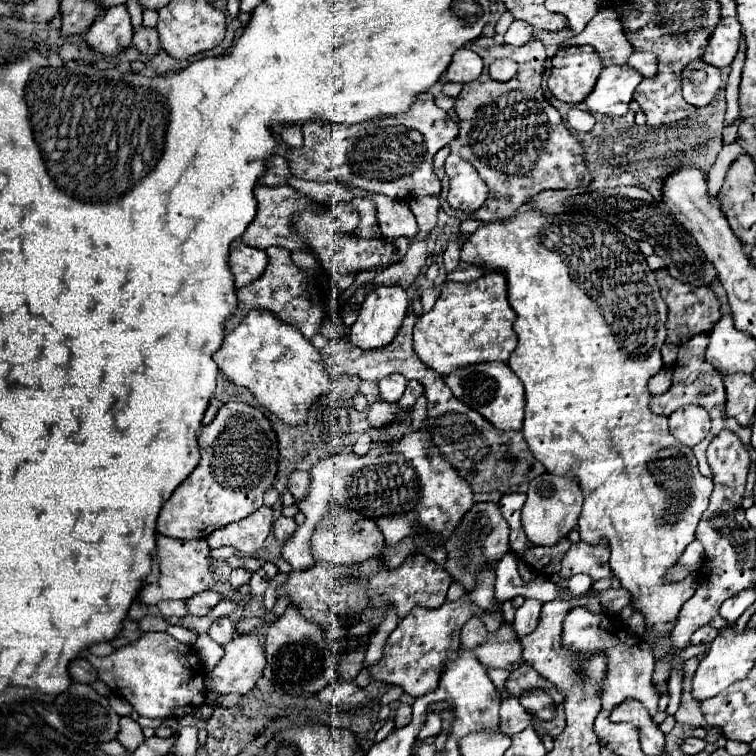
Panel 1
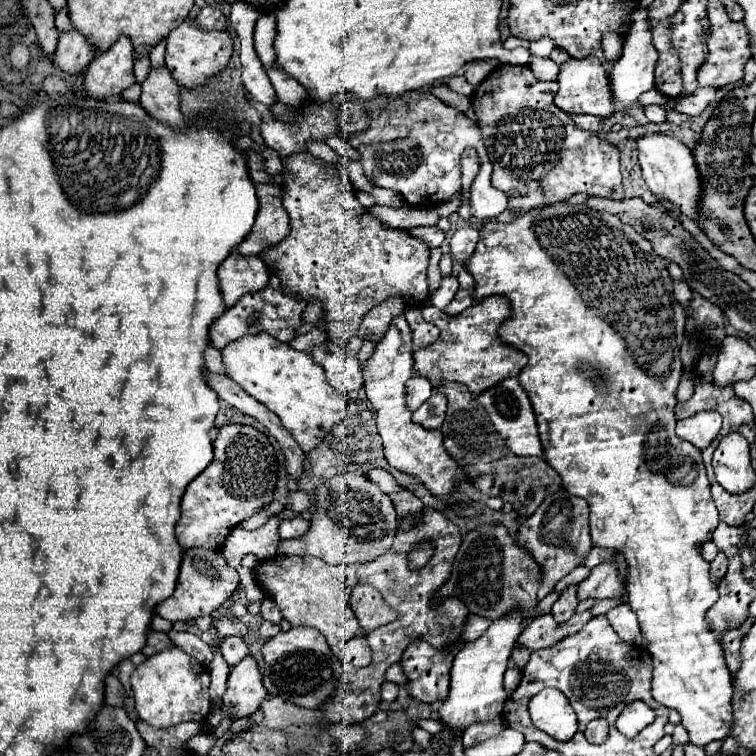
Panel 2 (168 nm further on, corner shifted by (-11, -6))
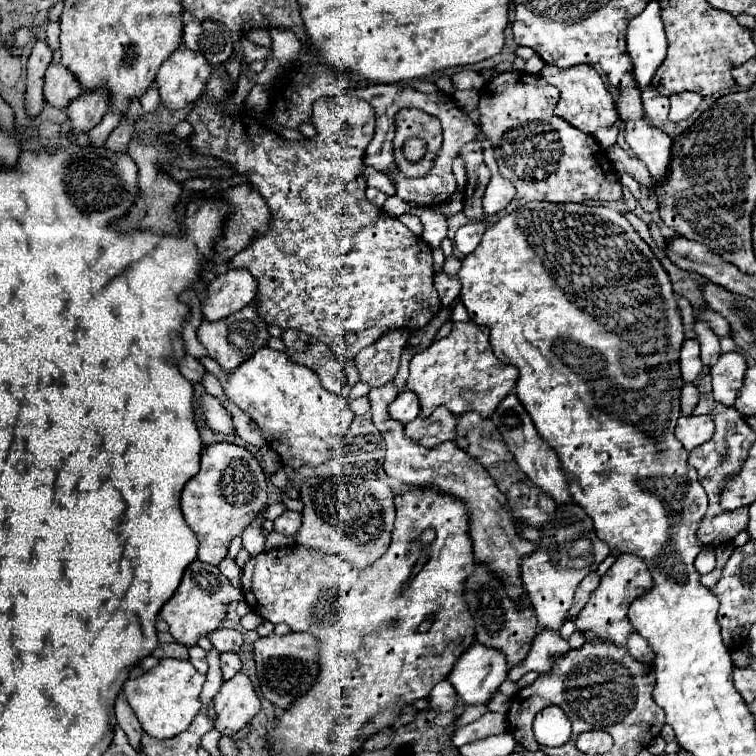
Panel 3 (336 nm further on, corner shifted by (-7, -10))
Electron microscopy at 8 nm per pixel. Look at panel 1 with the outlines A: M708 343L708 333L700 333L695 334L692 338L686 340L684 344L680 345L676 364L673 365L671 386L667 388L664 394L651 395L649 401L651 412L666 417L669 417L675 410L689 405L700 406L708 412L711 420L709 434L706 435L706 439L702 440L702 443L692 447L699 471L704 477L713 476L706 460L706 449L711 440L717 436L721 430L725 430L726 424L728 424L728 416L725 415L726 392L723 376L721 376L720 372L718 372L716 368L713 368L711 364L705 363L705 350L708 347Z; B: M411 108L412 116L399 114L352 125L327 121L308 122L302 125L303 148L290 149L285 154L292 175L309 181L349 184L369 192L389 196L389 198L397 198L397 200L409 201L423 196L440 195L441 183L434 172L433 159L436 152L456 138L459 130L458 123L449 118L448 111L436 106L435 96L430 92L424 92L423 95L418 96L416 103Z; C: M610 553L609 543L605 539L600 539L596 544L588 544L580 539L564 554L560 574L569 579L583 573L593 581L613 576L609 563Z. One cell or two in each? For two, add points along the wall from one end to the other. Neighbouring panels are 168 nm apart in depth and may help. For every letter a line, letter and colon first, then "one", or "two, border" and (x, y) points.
A: one
B: one
C: one

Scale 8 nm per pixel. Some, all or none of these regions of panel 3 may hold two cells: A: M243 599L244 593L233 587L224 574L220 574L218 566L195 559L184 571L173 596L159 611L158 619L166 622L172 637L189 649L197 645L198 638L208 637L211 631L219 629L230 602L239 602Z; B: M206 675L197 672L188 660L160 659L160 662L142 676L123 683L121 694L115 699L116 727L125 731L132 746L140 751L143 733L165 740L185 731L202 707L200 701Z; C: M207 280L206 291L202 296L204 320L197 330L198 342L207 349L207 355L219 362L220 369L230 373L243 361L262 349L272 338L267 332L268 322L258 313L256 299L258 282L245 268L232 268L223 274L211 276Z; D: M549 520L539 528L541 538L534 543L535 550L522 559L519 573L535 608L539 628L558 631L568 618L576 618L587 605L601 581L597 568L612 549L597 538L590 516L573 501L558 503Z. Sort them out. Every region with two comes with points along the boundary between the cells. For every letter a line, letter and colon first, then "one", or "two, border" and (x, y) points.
A: one
B: two, border (121, 693), (134, 713), (144, 732)
C: two, border (255, 299), (253, 298), (243, 307), (225, 317), (214, 321), (204, 320)
D: two, border (595, 573), (589, 573), (576, 586), (572, 603), (567, 610), (568, 617)

